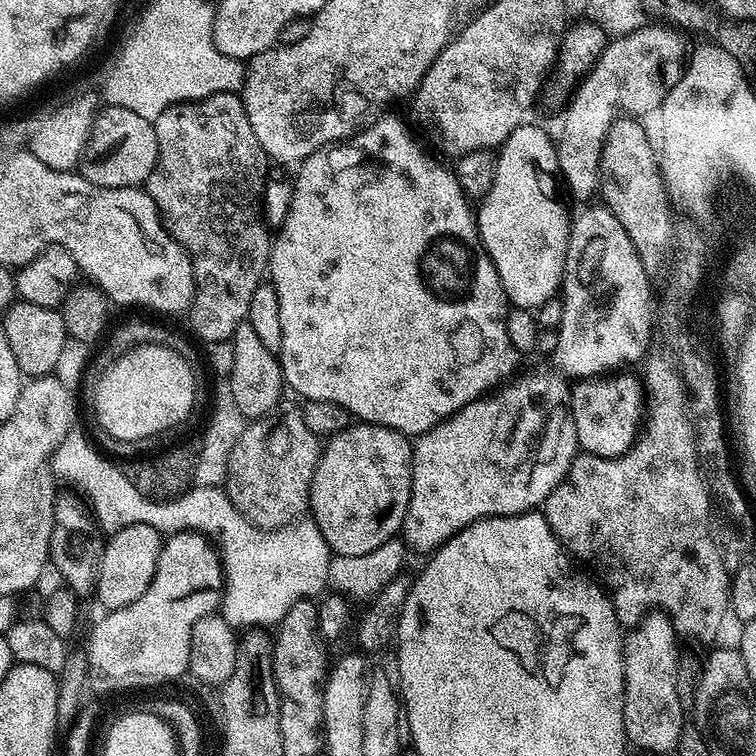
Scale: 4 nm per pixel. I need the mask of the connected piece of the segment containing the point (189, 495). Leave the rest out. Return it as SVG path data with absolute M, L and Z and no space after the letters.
M193 485L176 498L160 500L160 508L156 508L156 520L160 520L159 532L162 536L197 531L204 533L217 544L225 575L220 615L234 630L273 627L280 622L294 602L317 597L316 594L321 595L327 589L332 551L311 517L303 516L286 527L259 528L250 523L234 506L223 487Z

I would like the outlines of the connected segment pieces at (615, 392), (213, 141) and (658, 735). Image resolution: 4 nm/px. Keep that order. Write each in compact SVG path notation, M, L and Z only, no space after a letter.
M620 372L575 381L569 391L569 404L575 422L577 445L598 457L616 457L627 450L638 434L644 408L641 381Z
M223 92L222 94L208 96L204 100L188 100L185 104L172 104L162 114L158 114L158 118L154 123L158 134L158 162L156 163L156 169L150 174L146 191L148 197L156 203L160 218L164 221L164 225L167 226L170 235L188 251L189 256L192 258L192 269L196 274L196 298L193 300L190 309L192 328L202 339L208 340L209 345L217 344L223 340L231 341L234 330L248 319L250 298L254 298L254 290L258 290L258 286L265 283L268 261L272 254L272 240L270 234L268 236L270 228L262 211L264 185L270 179L270 173L268 173L270 157L262 150L262 142L258 142L258 137L254 135L254 130L250 126L250 118L246 118L243 99L234 92Z
M653 613L644 618L635 628L627 633L624 642L624 729L628 735L627 743L632 744L636 748L646 748L650 752L668 752L671 753L676 747L678 738L682 734L682 730L686 727L686 709L682 706L682 702L678 698L678 690L676 689L676 670L678 667L678 659L676 660L676 644L678 645L678 637L672 626L671 620L663 613Z

